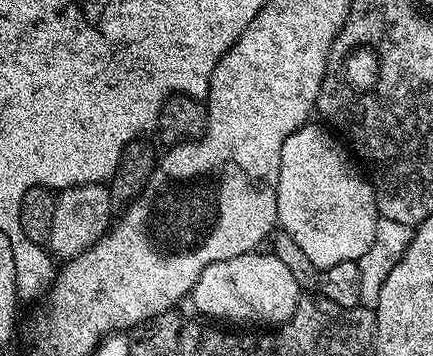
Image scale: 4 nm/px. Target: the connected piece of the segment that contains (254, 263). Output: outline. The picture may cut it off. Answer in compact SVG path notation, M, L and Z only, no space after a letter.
M271 252L261 253L240 254L231 260L212 262L205 268L191 291L191 298L197 301L198 312L206 314L209 320L222 318L225 322L262 322L265 328L276 328L286 322L295 312L303 291L299 284L295 284L295 276L291 276L290 270L275 255Z

